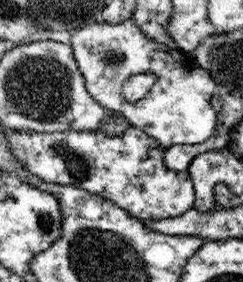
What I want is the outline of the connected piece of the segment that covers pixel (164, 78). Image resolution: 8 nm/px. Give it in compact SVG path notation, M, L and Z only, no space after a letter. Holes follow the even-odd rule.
M132 17L115 24L96 20L73 30L71 34L70 44L78 69L85 79L85 88L95 102L122 114L132 126L143 129L164 148L201 144L212 137L217 119L212 97L217 85L191 53L168 50L166 46L150 41L134 25ZM148 71L155 75L155 84L142 99L129 101L122 95L123 83L138 73Z

